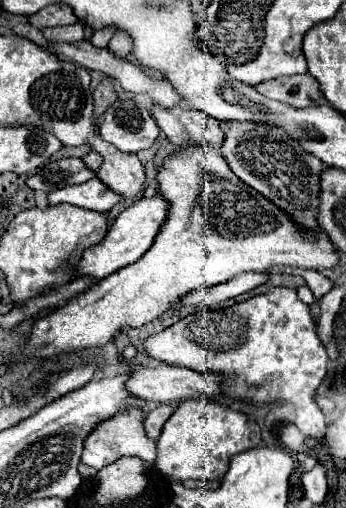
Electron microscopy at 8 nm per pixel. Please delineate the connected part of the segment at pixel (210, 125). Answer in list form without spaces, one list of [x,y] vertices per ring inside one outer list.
[[[153,104],[149,110],[161,132],[175,146],[181,148],[187,142],[203,142],[203,138],[209,138],[209,144],[213,148],[221,148],[223,126],[219,124],[219,120],[213,120],[209,114],[195,108],[185,108],[185,106],[163,108],[159,104]]]

